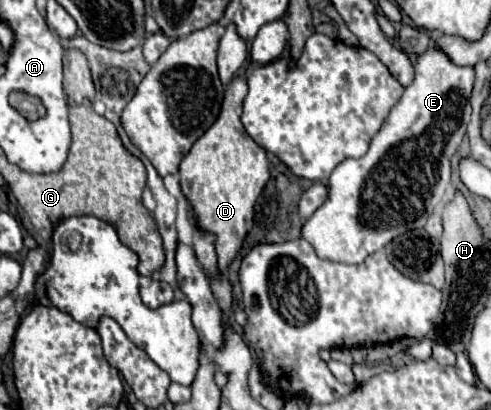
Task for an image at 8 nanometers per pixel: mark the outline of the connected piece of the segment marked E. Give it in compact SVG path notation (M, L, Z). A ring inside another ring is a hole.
M429 47L415 63L415 79L405 87L401 99L391 107L381 129L371 139L369 151L359 159L341 161L329 177L327 201L305 221L301 237L307 239L321 259L339 263L363 263L363 259L383 249L391 239L411 229L425 227L427 217L441 203L451 183L451 157L457 153L471 119L469 95L473 89L473 67L457 67L451 59Z

